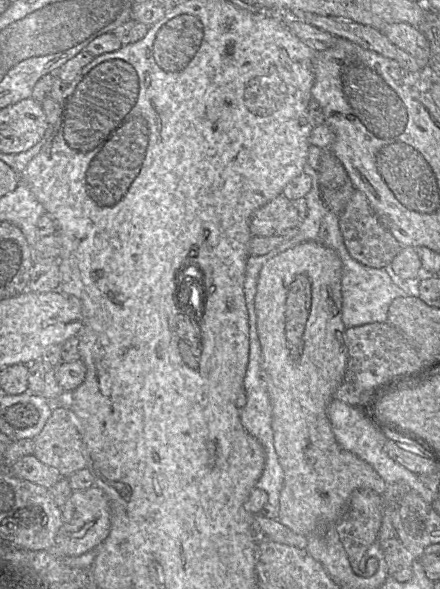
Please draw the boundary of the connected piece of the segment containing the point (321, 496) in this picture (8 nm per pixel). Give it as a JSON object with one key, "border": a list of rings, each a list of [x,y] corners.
{"border":[[[307,241],[264,263],[254,297],[261,367],[272,405],[273,443],[284,474],[277,520],[303,536],[320,533],[328,525],[334,525],[344,514],[354,490],[371,489],[381,496],[387,488],[369,463],[337,443],[327,415],[328,404],[342,382],[347,364],[341,276],[342,262],[338,254],[319,243]]]}

